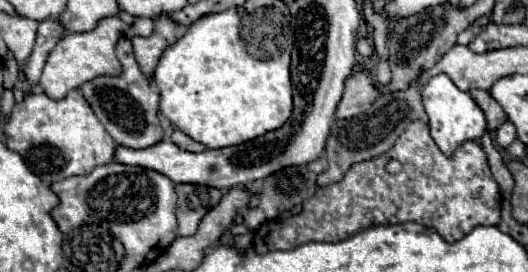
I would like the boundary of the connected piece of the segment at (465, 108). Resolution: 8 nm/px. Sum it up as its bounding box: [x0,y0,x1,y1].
[421,74,487,156]

